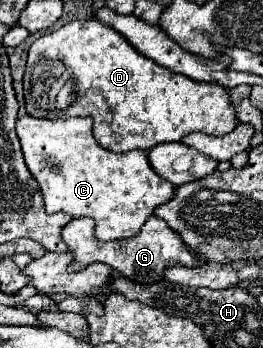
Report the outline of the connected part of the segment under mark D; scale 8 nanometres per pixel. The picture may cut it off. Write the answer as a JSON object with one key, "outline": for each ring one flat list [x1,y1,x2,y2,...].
{"outline":[[72,20,62,28,40,36,28,50,24,74,26,110,36,118,72,118,92,116,96,142,110,152,130,152,134,148,148,150,160,142,180,142,190,132,228,134,236,124,234,104,224,86,196,82,182,74,174,74,136,52,124,36,98,20]]}

